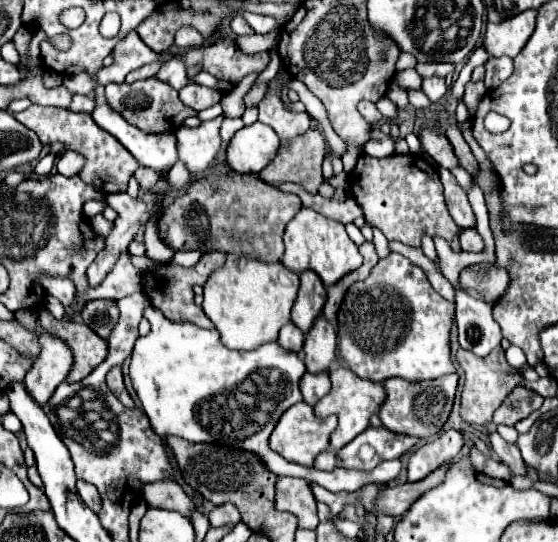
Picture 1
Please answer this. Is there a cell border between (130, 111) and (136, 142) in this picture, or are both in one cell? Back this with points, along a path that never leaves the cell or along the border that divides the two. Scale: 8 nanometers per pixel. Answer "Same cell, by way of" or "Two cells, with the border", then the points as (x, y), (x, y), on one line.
Two cells, with the border (111, 108), (114, 112), (117, 112), (117, 115), (122, 116), (128, 124), (132, 124), (133, 127), (139, 128), (142, 132), (149, 135), (155, 135)

